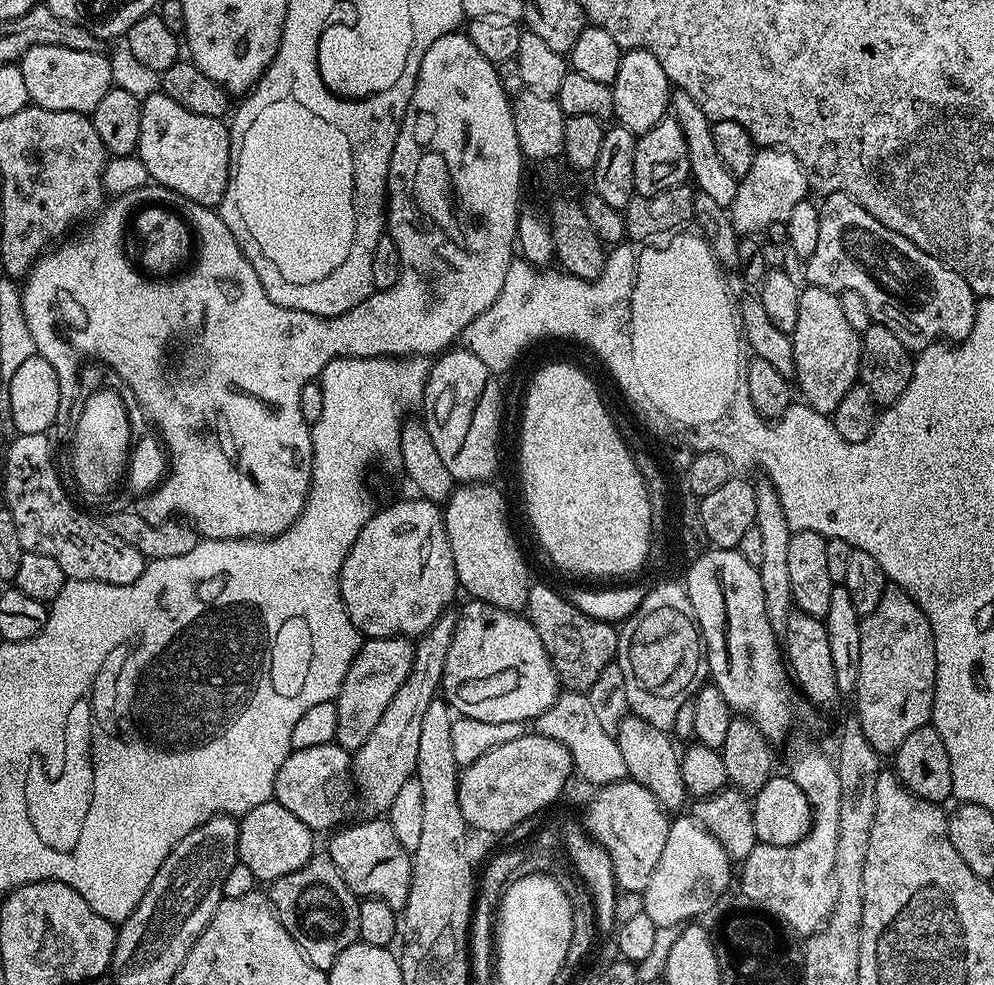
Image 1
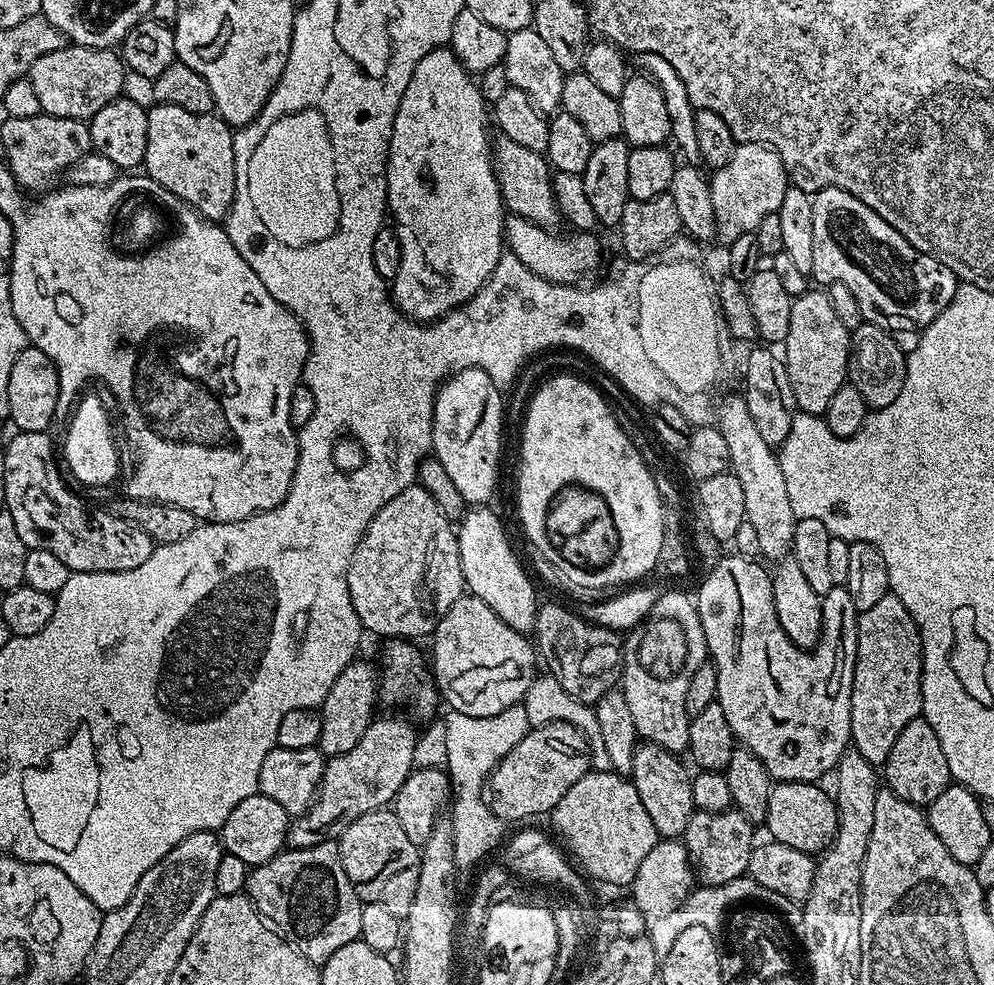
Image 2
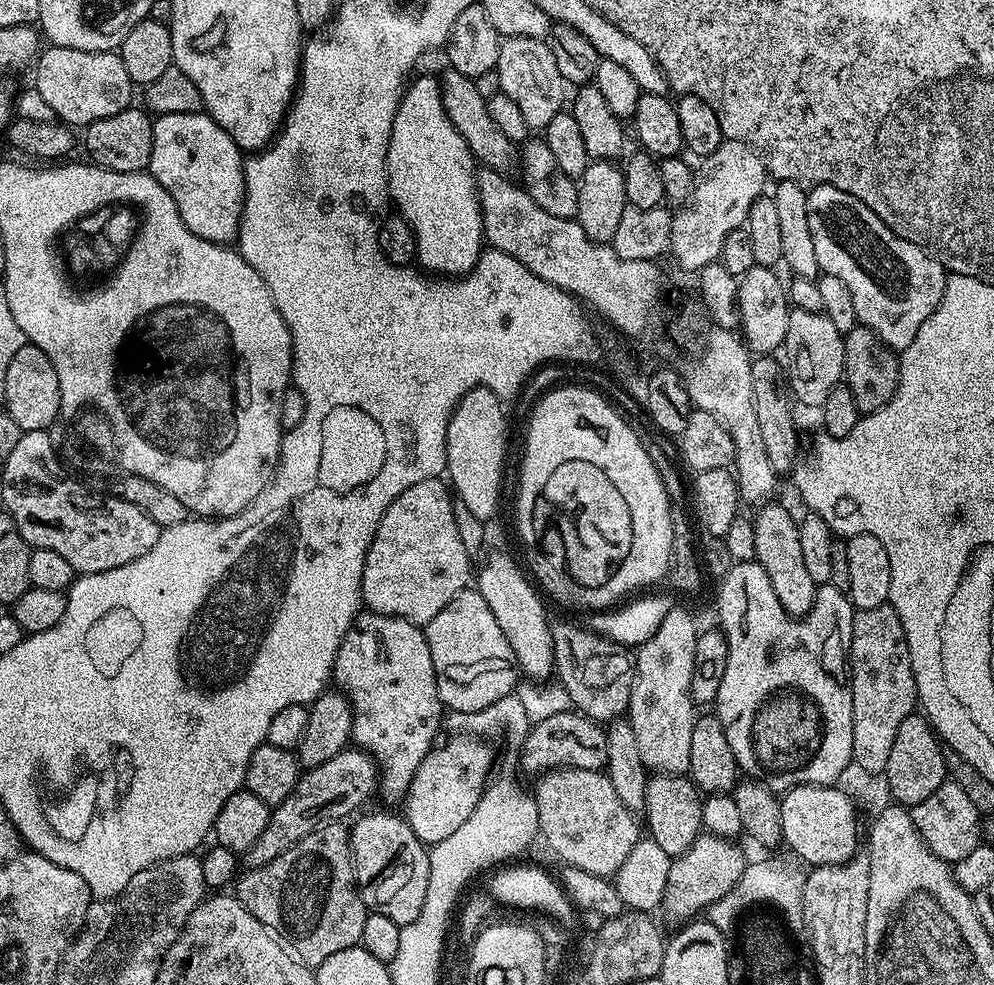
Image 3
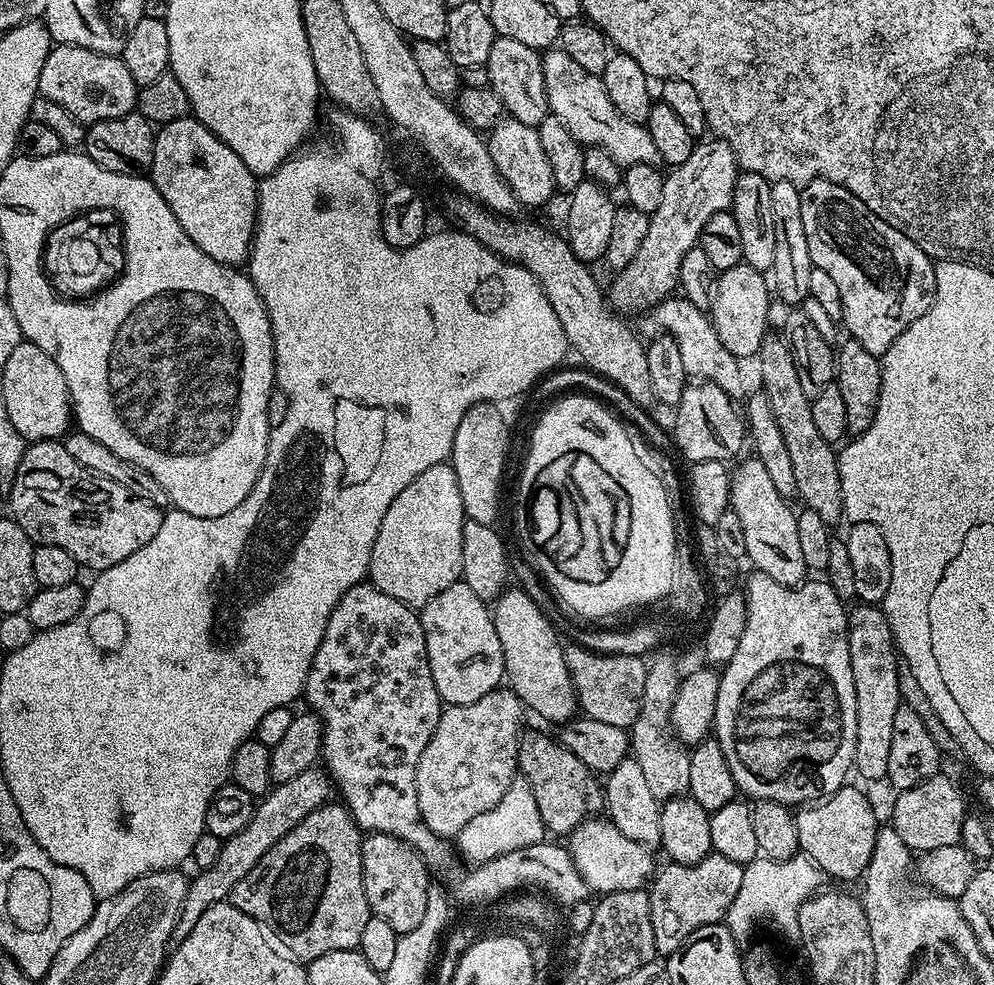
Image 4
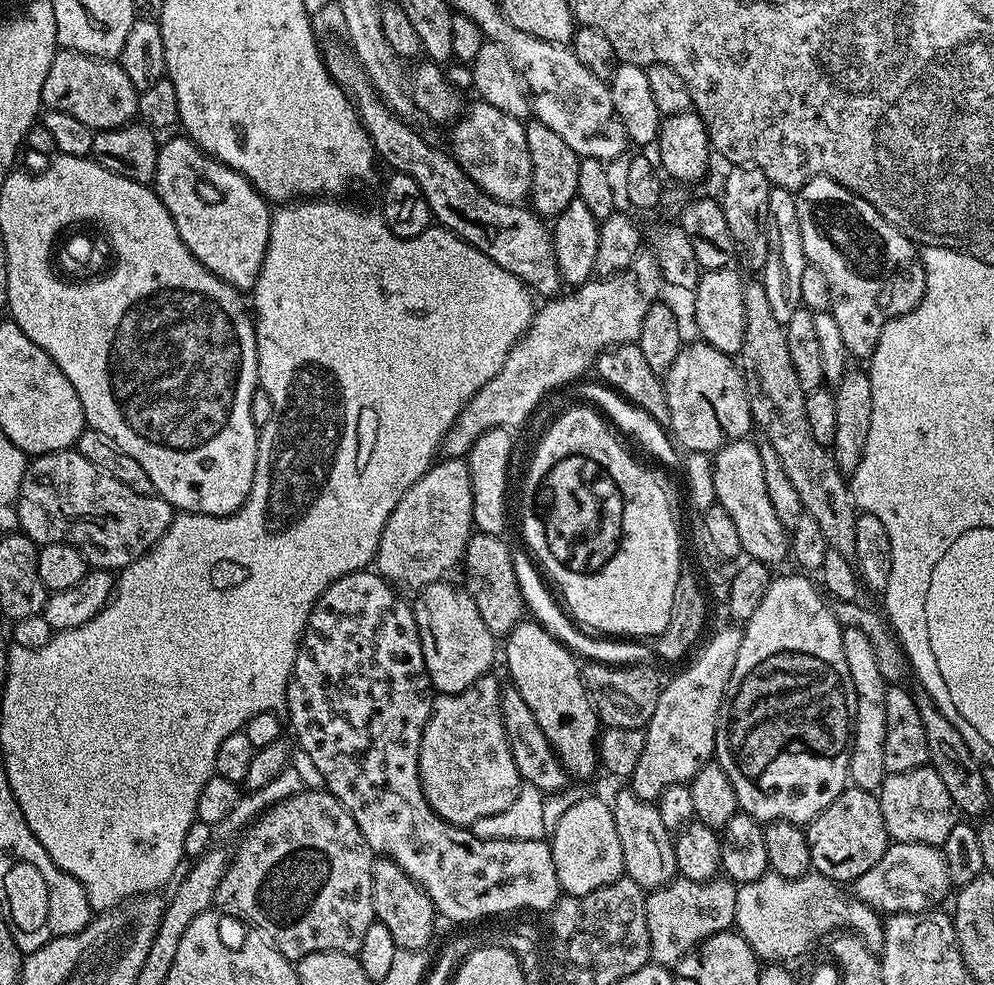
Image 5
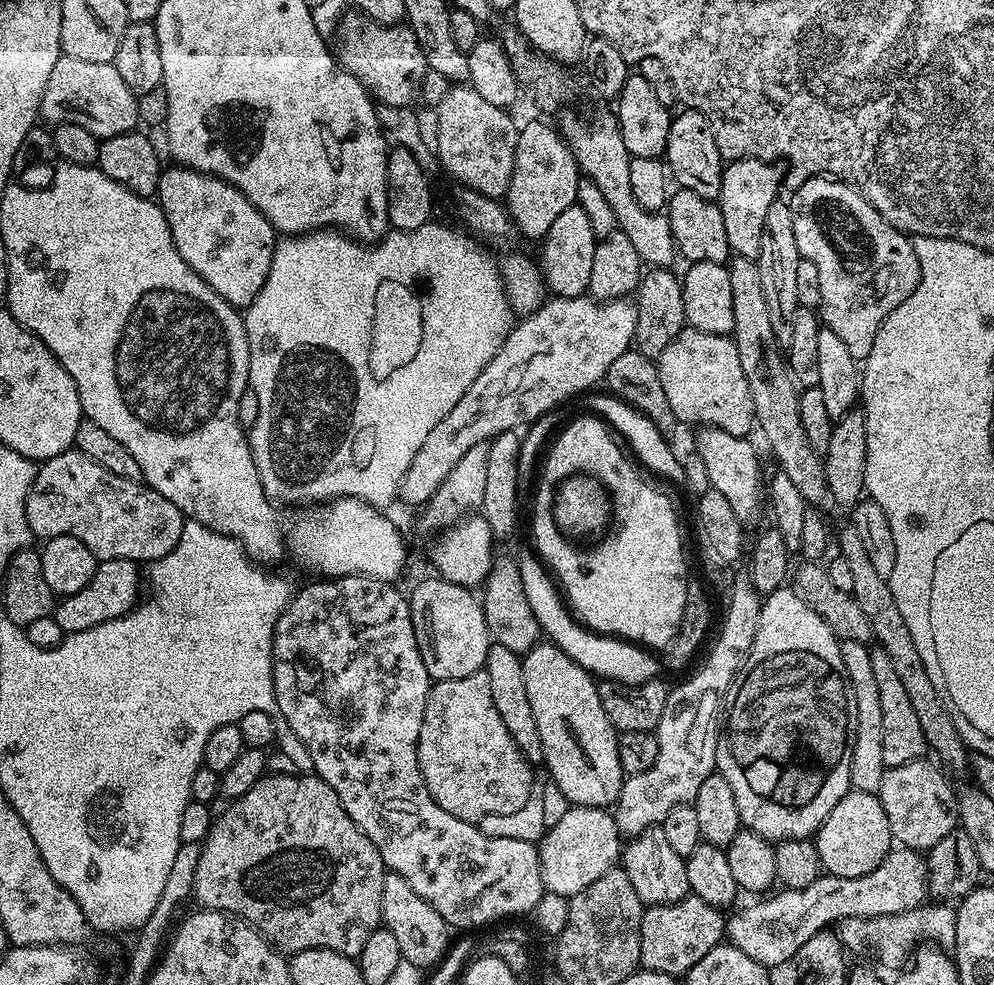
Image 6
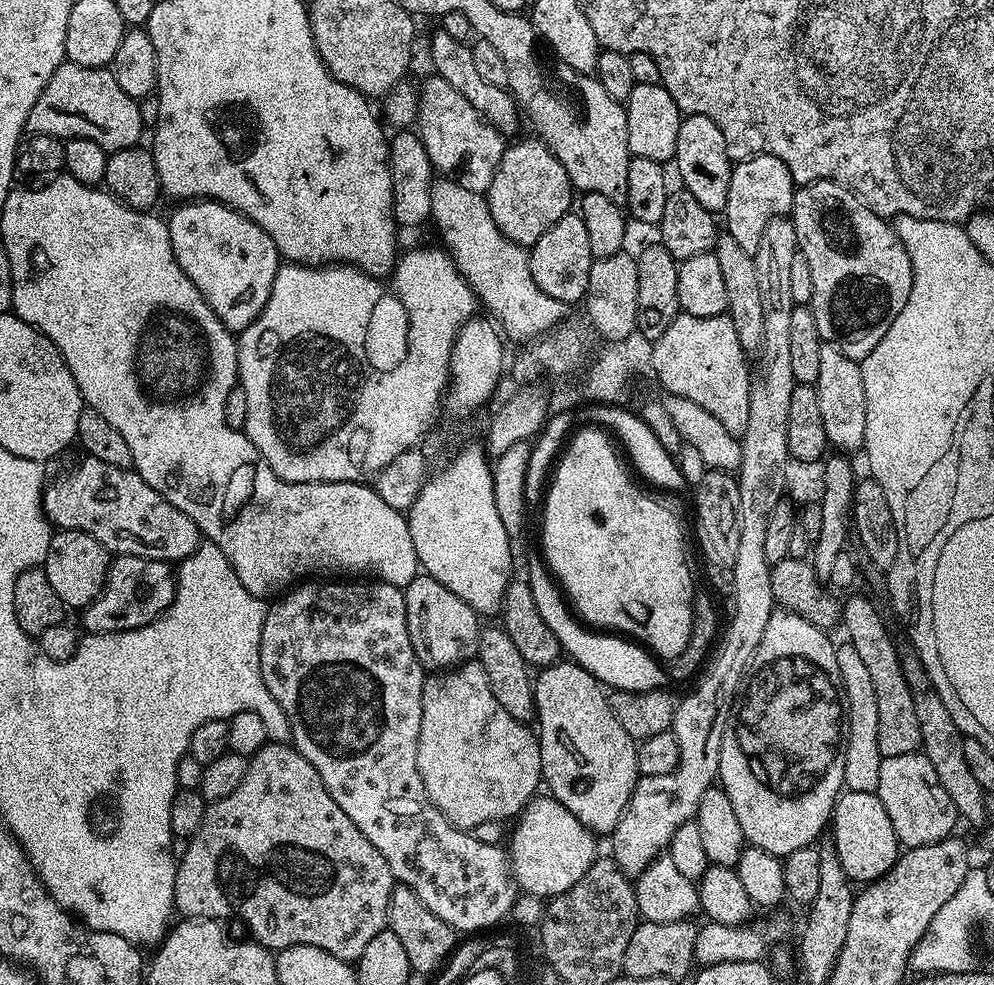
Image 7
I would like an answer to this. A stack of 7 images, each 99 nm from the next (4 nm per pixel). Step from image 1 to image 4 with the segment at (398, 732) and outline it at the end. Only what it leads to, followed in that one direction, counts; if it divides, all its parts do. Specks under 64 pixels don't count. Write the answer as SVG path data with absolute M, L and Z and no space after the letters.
M320 766L302 770L302 774L298 774L298 778L290 778L290 782L275 785L253 807L250 822L246 822L246 826L242 826L242 830L238 830L238 834L234 834L229 840L221 843L218 859L215 860L214 866L199 869L195 873L197 876L193 875L189 879L186 902L182 902L180 917L172 931L172 940L176 942L184 940L186 934L190 934L190 930L194 930L198 918L202 918L202 914L206 914L206 910L210 906L225 903L231 897L234 886L238 886L238 882L242 882L242 878L246 878L246 874L250 874L250 870L254 870L254 866L258 866L258 862L266 854L266 850L273 848L290 830L294 830L294 826L298 826L298 822L302 822L302 818L306 818L306 814L329 803L328 788L330 789L330 777L327 771Z

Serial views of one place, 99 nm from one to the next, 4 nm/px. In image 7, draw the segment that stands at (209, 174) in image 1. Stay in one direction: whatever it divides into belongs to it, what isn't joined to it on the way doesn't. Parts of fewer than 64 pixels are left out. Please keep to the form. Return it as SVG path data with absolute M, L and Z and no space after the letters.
M197 198L173 208L176 209L166 216L166 223L178 266L232 333L246 331L262 314L282 263L274 238L238 210L216 200Z

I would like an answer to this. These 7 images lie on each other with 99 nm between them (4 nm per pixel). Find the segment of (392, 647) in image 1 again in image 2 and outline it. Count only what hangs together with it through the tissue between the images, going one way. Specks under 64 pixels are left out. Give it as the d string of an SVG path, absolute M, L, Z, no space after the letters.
M357 658L346 666L346 670L342 670L342 674L338 674L334 686L330 686L330 694L326 694L324 703L318 709L322 718L322 734L318 745L320 753L331 758L346 754L346 750L354 750L377 715L376 704L378 705L377 669L372 669L363 658Z

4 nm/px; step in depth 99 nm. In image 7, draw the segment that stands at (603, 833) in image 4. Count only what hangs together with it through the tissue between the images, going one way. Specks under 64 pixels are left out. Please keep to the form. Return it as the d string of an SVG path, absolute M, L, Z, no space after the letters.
M537 794L524 807L519 819L515 821L516 829L511 829L512 845L506 851L512 861L512 879L516 881L521 893L528 893L543 898L561 896L570 890L586 870L598 859L596 852L597 837L578 818L570 814L550 794Z

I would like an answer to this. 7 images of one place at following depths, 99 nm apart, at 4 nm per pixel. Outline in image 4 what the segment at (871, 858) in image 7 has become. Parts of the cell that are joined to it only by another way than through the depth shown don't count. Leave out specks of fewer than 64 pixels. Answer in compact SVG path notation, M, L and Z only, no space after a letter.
M845 786L833 796L809 803L795 813L800 852L815 862L825 877L836 880L856 880L863 877L874 854L874 842L882 824L876 821L876 812L864 792Z

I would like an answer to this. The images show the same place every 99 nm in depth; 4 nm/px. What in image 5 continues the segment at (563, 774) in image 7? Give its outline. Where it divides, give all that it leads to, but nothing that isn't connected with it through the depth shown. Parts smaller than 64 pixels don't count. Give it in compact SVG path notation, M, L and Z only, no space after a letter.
M525 618L503 641L502 660L508 663L508 676L511 687L522 694L526 706L530 706L530 714L534 714L538 726L542 726L542 734L550 742L550 746L556 752L556 757L562 762L562 766L568 772L569 777L584 780L598 772L598 741L602 731L599 716L597 716L591 698L584 685L584 679L580 676L581 665L577 657L562 641L552 637L550 633L536 623L532 618Z

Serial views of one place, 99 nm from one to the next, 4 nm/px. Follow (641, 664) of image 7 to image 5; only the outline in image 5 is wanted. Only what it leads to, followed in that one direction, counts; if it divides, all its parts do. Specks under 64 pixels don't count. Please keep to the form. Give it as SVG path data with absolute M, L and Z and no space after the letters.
M513 549L512 561L514 562L514 572L517 575L518 586L523 596L525 609L529 612L529 615L544 630L550 633L552 637L556 637L559 641L562 641L575 655L593 663L610 664L613 667L643 663L651 657L651 649L649 647L647 649L642 645L645 643L636 640L597 636L576 624L561 604L561 601L555 596L553 589L545 580L543 573L539 570L537 563L533 560L527 549Z

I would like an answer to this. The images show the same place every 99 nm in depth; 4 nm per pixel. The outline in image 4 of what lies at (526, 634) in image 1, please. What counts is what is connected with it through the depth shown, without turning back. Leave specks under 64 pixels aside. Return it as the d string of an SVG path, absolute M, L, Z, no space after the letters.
M462 582L446 586L442 594L434 594L434 598L430 598L430 602L419 609L418 615L426 638L430 674L434 674L434 686L438 686L438 694L445 705L478 702L482 694L490 694L501 687L505 679L502 642L498 642L498 630L494 630L491 607L482 598L478 598L470 586Z

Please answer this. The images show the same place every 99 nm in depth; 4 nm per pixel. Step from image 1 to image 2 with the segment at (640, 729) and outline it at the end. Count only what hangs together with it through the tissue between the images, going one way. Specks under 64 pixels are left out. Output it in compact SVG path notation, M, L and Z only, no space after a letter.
M647 742L637 743L634 750L630 779L638 790L638 798L642 798L642 806L646 806L646 814L650 814L650 822L654 822L657 837L660 838L683 837L692 813L697 811L692 789L693 773L688 772L689 765L684 765L680 759L677 753Z

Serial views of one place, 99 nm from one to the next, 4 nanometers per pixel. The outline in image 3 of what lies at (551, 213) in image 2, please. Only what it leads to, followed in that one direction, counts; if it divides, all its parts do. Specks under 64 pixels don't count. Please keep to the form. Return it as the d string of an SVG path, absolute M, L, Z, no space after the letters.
M445 67L443 71L444 73L439 73L438 76L439 98L448 115L447 119L458 130L458 134L462 134L466 146L481 165L487 166L493 172L511 173L511 168L513 171L518 164L517 141L506 138L506 134L498 130L494 118L490 118L488 100L482 98L482 94L478 94L474 80L466 74L458 74L458 70L453 68Z

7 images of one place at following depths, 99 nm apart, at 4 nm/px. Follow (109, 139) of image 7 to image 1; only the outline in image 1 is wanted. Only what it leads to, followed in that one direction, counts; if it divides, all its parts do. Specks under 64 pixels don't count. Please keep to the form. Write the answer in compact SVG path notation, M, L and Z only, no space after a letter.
M34 46L18 61L29 101L35 107L91 114L113 87L112 68L100 52L66 50L66 46Z

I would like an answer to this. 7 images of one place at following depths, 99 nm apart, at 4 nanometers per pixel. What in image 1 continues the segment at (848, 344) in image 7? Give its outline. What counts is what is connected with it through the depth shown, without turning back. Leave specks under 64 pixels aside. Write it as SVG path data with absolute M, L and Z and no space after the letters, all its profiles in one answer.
M832 192L823 197L819 209L818 247L814 249L814 254L806 257L805 264L808 265L804 268L804 276L808 279L805 281L811 287L825 288L828 292L837 294L846 290L862 294L873 321L886 326L886 330L894 333L913 353L943 340L963 342L968 337L974 326L978 297L953 268L946 267L938 258L918 250L918 246L902 238L902 234L882 226L878 218L871 216L845 192Z

